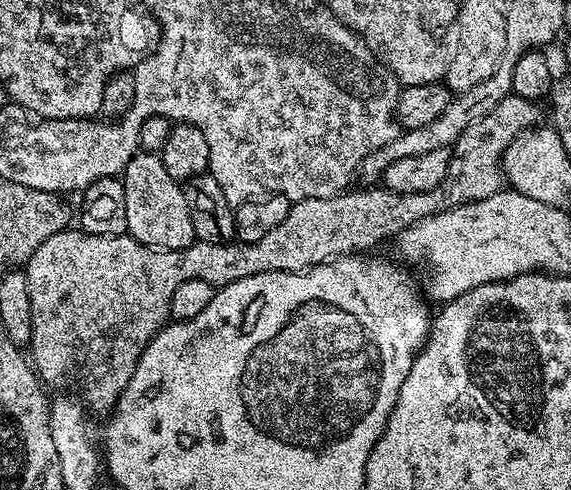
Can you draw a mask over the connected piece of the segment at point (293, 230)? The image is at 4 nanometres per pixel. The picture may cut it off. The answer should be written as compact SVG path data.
M510 94L503 97L499 102L499 106L495 106L495 110L483 114L483 118L479 118L479 122L471 122L471 126L467 126L467 130L463 130L463 134L459 134L459 138L453 143L451 162L447 166L447 174L444 175L443 182L439 182L439 186L435 186L435 190L427 190L419 194L395 194L383 186L361 186L358 192L346 190L344 192L338 192L336 196L328 196L327 198L298 200L290 203L287 218L283 218L283 222L279 222L279 226L275 226L275 230L270 230L264 238L259 238L259 242L247 242L246 244L240 242L234 242L232 244L203 244L194 242L194 244L186 248L167 250L166 248L152 248L146 244L141 244L137 239L128 234L123 236L104 236L103 234L87 234L80 230L66 230L59 234L51 234L51 238L47 238L47 242L43 242L39 246L39 250L35 250L35 254L31 254L29 263L24 265L23 268L25 277L27 278L27 294L31 298L31 338L27 345L27 352L31 357L32 367L35 369L42 385L45 386L50 386L49 384L61 384L68 376L78 376L78 378L81 379L81 392L79 391L79 396L86 409L88 409L90 413L112 413L113 408L117 405L118 398L123 394L123 390L127 388L127 382L131 382L131 374L135 374L135 366L139 362L143 350L149 345L151 338L155 338L155 334L160 332L166 324L170 323L171 317L169 311L171 310L171 298L182 282L191 282L191 278L203 278L203 282L211 282L214 288L219 289L222 288L224 284L239 282L239 278L251 278L255 274L263 274L264 272L307 272L309 269L314 268L315 265L326 264L328 260L336 260L339 256L368 253L370 250L373 250L373 247L375 247L380 240L385 240L388 236L389 239L397 237L403 230L407 230L411 225L419 222L423 218L431 218L435 214L446 212L455 206L463 206L471 202L479 202L483 198L491 198L491 194L502 191L503 188L503 165L507 146L511 146L513 139L521 135L522 132L532 129L534 125L538 123L538 121L536 121L537 108L535 105L537 104L534 103L532 99Z

